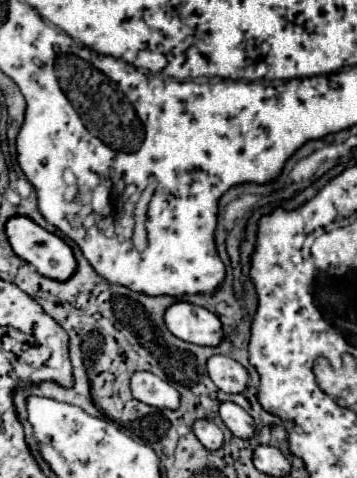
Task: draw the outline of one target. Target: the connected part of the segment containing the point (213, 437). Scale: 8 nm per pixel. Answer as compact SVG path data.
M196 420L194 426L194 436L208 448L208 450L216 450L220 448L220 444L224 442L224 436L222 436L222 430L210 422L210 420Z

